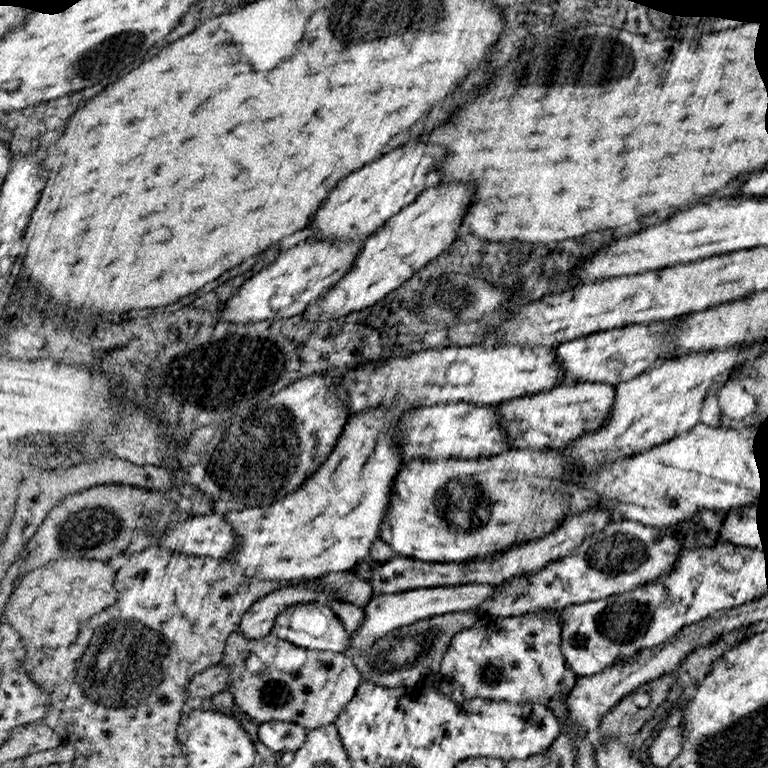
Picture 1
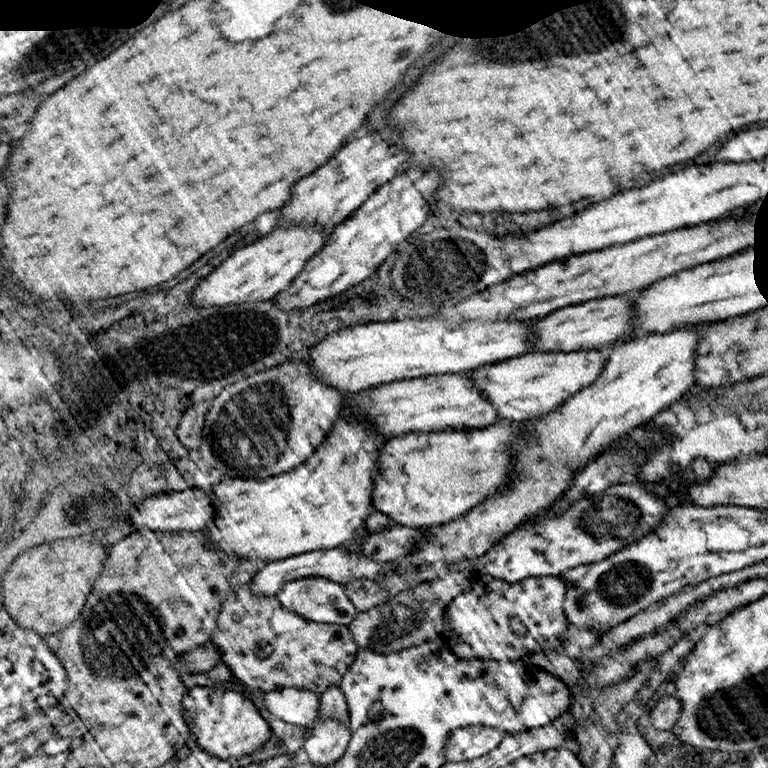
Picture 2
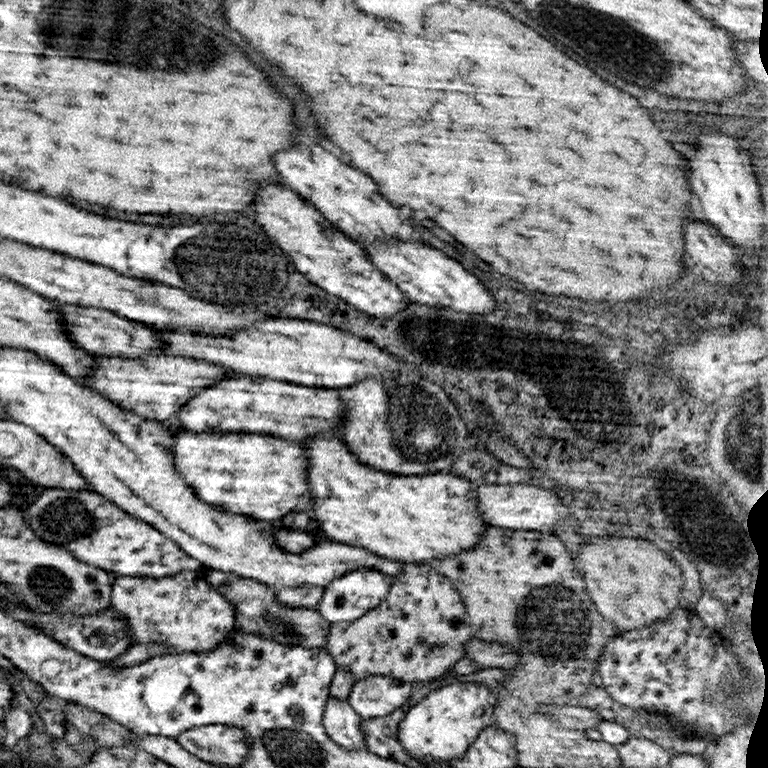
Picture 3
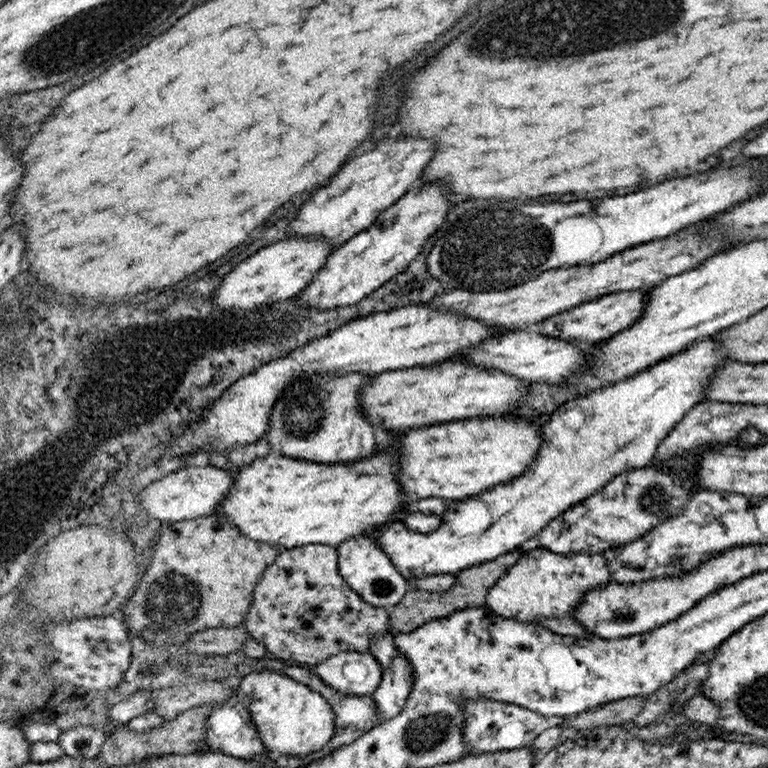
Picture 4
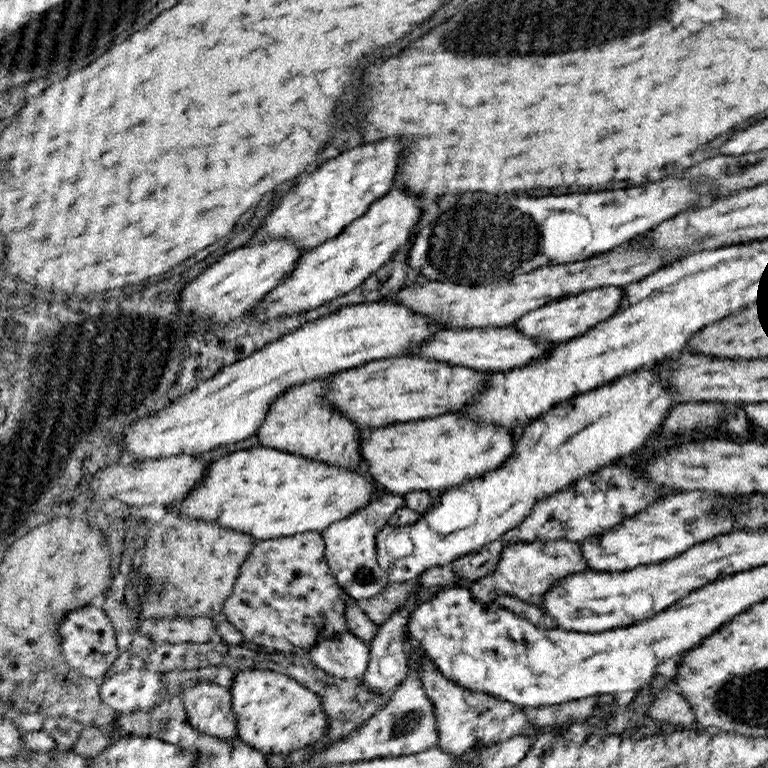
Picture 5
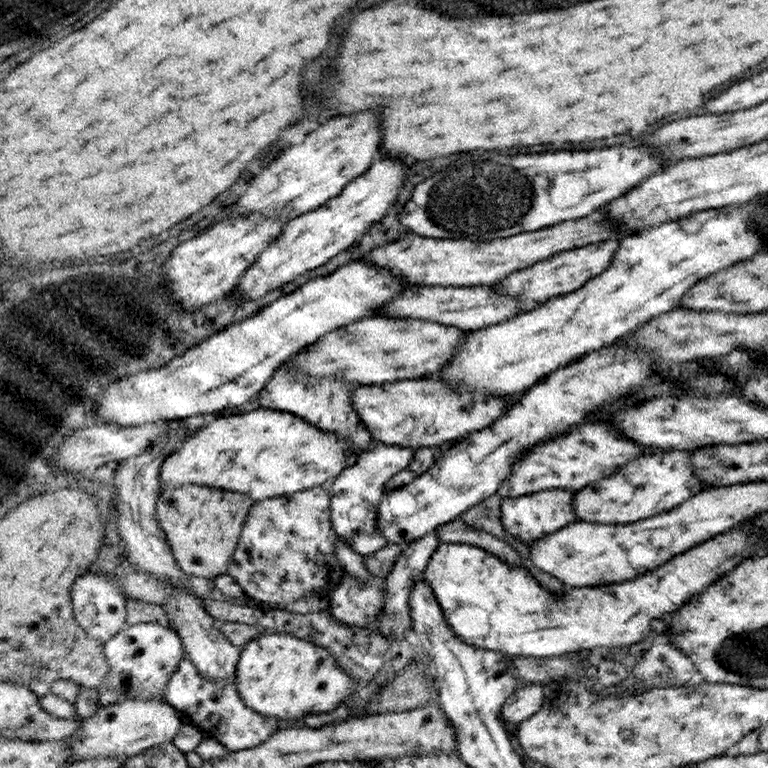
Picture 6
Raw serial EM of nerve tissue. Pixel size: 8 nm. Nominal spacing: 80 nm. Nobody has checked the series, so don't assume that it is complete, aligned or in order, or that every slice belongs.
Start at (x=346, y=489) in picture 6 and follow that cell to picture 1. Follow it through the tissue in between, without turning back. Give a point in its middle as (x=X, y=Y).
(x=314, y=626)

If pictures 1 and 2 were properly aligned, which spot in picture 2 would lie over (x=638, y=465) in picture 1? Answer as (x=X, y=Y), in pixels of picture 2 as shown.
(x=637, y=428)

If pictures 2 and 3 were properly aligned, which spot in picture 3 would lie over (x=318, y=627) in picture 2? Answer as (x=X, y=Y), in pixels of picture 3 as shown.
(x=355, y=622)

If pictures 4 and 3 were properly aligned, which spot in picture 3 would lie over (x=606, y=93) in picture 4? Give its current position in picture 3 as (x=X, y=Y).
(x=117, y=113)

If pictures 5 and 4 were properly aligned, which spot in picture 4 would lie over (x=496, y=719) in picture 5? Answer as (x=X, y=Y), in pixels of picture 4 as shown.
(x=513, y=727)

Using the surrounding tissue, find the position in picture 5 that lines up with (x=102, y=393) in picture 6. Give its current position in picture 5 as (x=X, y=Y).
(x=99, y=434)

